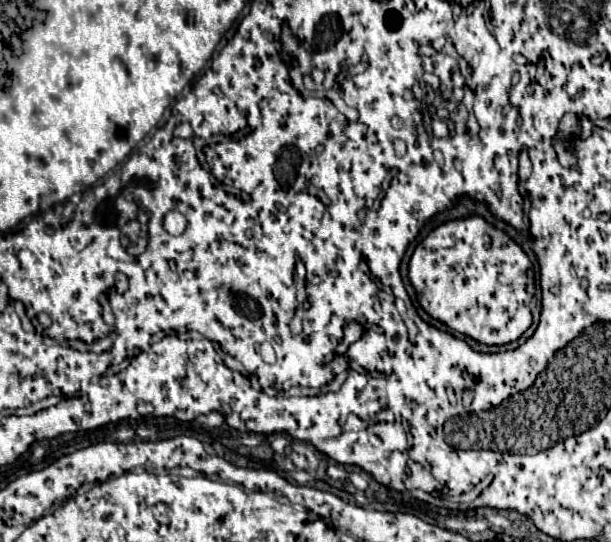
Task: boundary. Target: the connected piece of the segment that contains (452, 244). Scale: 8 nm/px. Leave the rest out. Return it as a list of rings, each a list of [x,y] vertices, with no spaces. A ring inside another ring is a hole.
[[[469,216],[467,220],[447,222],[433,232],[415,248],[409,262],[409,280],[417,292],[421,308],[435,320],[447,324],[481,344],[509,344],[517,340],[531,326],[531,278],[533,264],[527,254],[501,230],[493,228],[479,216]]]

